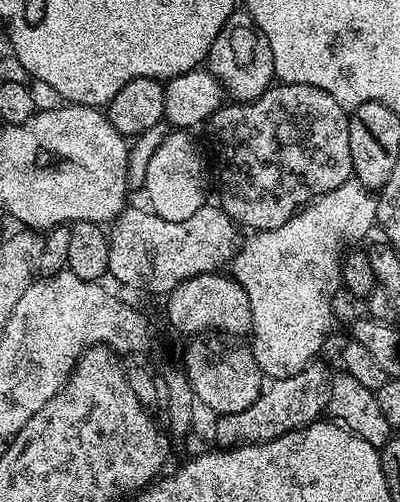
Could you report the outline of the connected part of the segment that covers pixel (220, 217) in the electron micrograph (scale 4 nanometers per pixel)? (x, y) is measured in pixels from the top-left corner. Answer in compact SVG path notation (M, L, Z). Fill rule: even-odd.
M204 206L191 214L191 218L179 222L164 220L142 208L126 207L109 232L108 275L121 284L168 294L189 276L217 272L220 264L228 265L239 251L239 225L220 207Z

